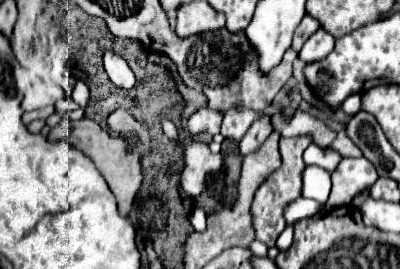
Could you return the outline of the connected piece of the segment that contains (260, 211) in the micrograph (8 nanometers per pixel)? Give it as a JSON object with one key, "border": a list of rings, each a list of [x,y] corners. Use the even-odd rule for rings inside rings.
{"border":[[[300,135],[300,137],[280,137],[280,153],[282,153],[282,167],[276,169],[266,183],[260,185],[260,189],[256,191],[254,203],[252,203],[252,223],[256,229],[256,239],[266,243],[268,247],[276,245],[278,235],[284,231],[286,227],[286,219],[284,219],[284,209],[288,203],[292,203],[294,199],[302,197],[302,151],[312,143],[312,135]]]}

